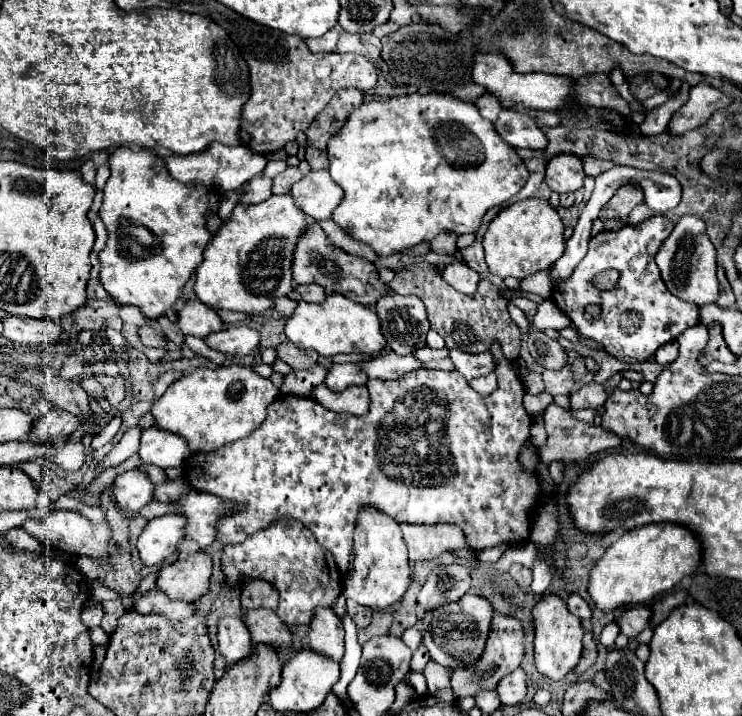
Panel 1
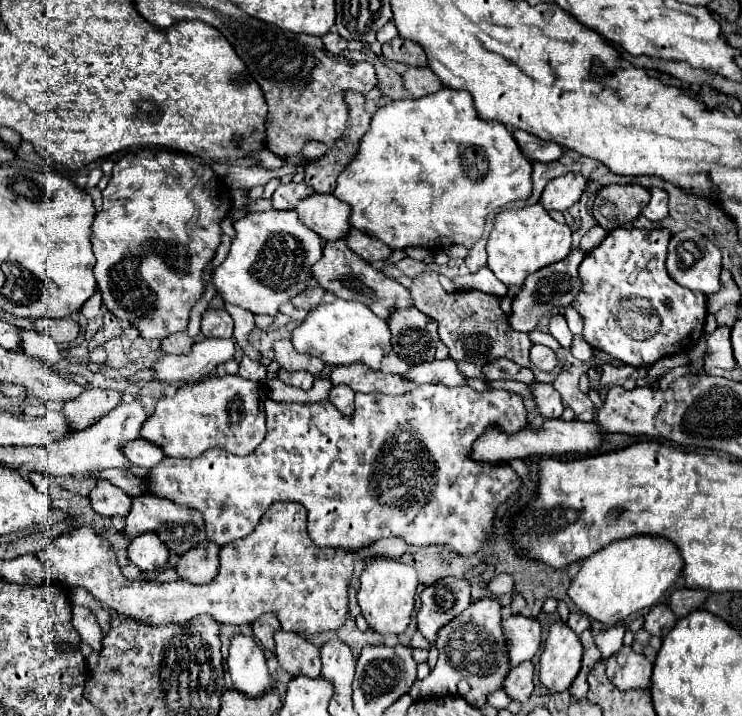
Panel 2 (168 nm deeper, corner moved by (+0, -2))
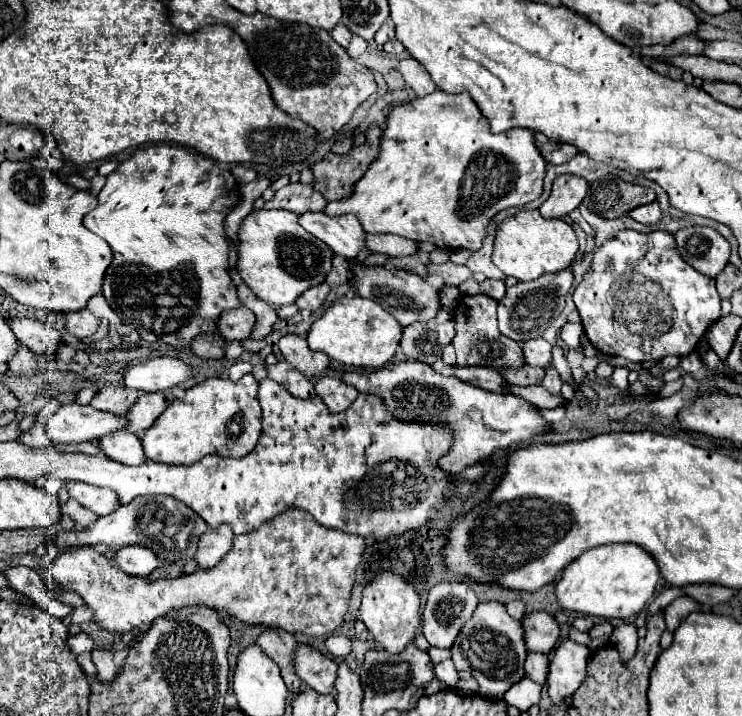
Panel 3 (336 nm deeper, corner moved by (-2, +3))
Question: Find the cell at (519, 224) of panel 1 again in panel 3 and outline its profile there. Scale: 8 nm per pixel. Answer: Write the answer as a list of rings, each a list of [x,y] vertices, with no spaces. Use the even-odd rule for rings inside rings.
[[[520,210],[514,216],[508,216],[496,230],[494,238],[494,254],[492,262],[496,268],[500,268],[506,276],[514,276],[516,280],[536,280],[538,276],[546,272],[558,272],[562,268],[568,268],[578,252],[578,240],[570,224],[562,222],[560,218],[544,218],[538,210]]]

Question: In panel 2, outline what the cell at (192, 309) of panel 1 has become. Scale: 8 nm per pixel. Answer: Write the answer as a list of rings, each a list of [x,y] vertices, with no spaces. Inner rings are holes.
[[[206,309],[204,311],[202,315],[202,335],[204,337],[228,339],[232,337],[232,331],[234,331],[234,321],[226,309],[220,309],[220,311]]]

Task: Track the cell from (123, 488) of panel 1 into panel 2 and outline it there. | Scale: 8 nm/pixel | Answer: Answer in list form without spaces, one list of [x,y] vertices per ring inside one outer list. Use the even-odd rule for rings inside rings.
[[[98,481],[96,487],[88,493],[88,499],[90,507],[102,517],[114,517],[114,515],[124,517],[132,503],[130,495],[126,495],[122,489],[114,487],[108,481]]]

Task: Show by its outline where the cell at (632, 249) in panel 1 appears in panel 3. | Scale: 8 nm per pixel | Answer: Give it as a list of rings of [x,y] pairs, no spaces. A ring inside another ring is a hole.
[[[620,230],[616,236],[608,238],[594,250],[590,270],[584,272],[582,282],[576,286],[572,296],[592,346],[608,356],[622,356],[630,362],[654,362],[664,356],[686,356],[696,350],[704,332],[720,318],[716,282],[688,266],[676,250],[674,236],[662,230],[650,234]]]

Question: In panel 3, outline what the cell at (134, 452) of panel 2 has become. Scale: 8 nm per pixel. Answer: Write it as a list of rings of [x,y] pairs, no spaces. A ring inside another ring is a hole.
[[[116,432],[116,434],[104,436],[100,440],[100,448],[108,458],[130,466],[138,466],[140,462],[148,460],[144,458],[144,448],[140,444],[140,438],[130,432]]]

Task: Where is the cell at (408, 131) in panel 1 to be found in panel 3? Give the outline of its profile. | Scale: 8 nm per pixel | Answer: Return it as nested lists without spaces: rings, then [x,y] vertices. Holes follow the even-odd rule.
[[[436,90],[424,98],[416,98],[408,104],[394,106],[382,126],[380,154],[366,170],[364,178],[356,182],[352,196],[336,202],[328,202],[324,212],[356,214],[368,234],[398,234],[414,242],[432,242],[444,250],[468,248],[478,250],[486,236],[486,226],[492,216],[504,208],[520,206],[536,200],[542,194],[542,182],[546,174],[546,162],[540,156],[532,130],[516,128],[504,134],[492,134],[488,120],[480,114],[470,94],[448,94]]]

